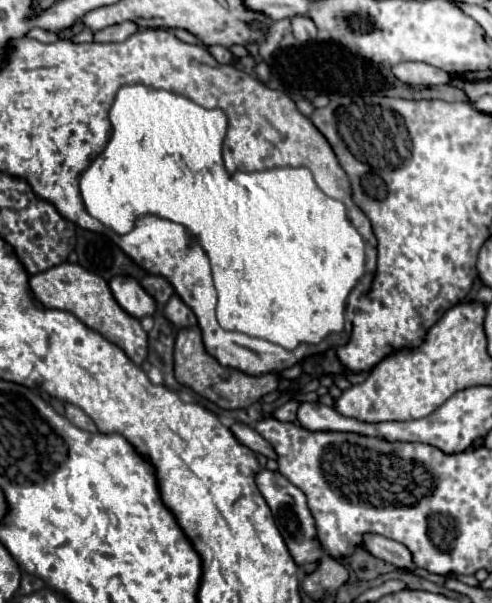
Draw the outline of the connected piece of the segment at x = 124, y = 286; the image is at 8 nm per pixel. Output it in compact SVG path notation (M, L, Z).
M118 275L110 281L110 289L114 299L118 299L118 305L132 317L142 319L142 317L152 317L156 313L154 299L146 295L146 291L142 291L136 279Z

